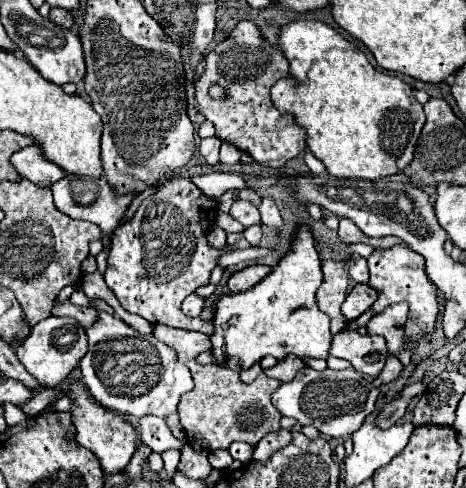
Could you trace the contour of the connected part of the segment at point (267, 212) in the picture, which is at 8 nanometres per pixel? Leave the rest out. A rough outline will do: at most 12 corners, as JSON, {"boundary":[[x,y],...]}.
{"boundary":[[270,196],[260,202],[262,223],[282,228],[282,218],[276,202]]}

